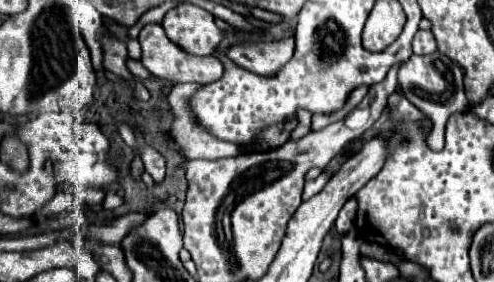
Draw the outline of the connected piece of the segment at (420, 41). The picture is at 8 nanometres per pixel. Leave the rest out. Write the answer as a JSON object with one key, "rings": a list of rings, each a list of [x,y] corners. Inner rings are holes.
{"rings":[[[418,31],[414,35],[414,41],[412,41],[412,51],[420,53],[420,55],[436,51],[436,41],[434,41],[432,33],[430,31]]]}

